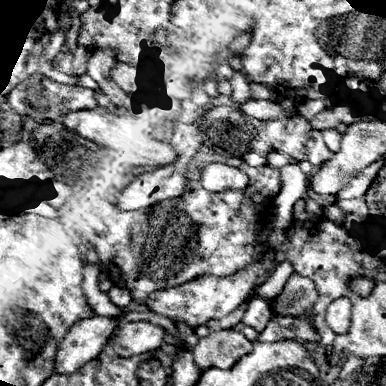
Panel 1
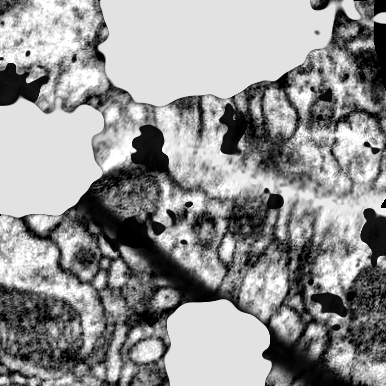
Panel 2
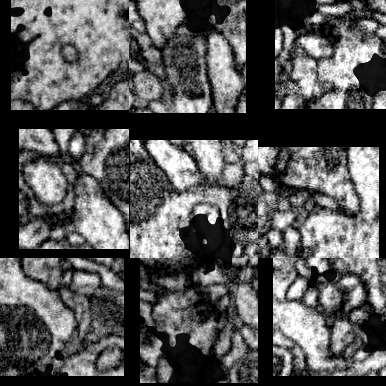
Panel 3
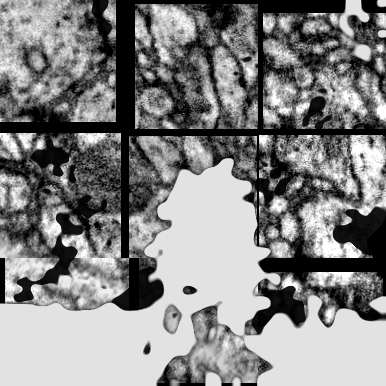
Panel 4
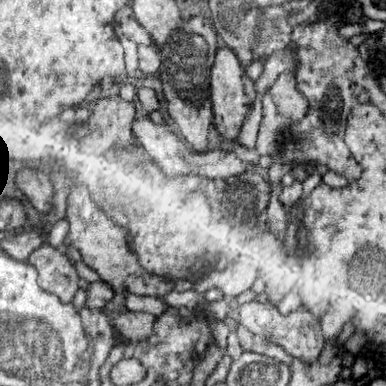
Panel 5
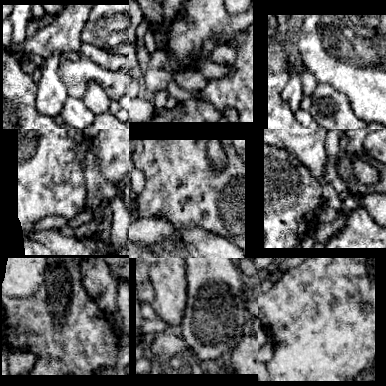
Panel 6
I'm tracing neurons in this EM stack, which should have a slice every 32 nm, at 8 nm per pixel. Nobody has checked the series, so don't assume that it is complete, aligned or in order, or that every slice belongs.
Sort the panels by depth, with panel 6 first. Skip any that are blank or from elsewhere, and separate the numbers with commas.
6, 2, 5, 1, 3, 4

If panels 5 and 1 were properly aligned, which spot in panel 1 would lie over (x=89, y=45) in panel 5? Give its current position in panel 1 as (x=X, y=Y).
(x=20, y=244)

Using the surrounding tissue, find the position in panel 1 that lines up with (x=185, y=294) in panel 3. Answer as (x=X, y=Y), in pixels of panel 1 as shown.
(x=291, y=238)

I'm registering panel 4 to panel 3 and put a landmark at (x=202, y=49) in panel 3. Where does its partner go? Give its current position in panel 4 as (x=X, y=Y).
(x=210, y=64)

